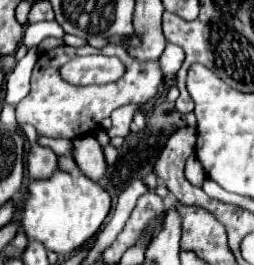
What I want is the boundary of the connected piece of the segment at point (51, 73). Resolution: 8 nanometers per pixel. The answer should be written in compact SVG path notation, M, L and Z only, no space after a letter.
M57 47L51 49L47 53L41 53L41 77L35 77L37 81L33 81L31 77L31 91L29 95L17 105L17 123L29 123L37 129L39 135L43 137L55 137L55 139L75 139L81 135L95 135L95 131L101 127L101 121L111 117L111 113L127 103L147 103L151 97L157 95L159 85L163 83L163 71L159 61L151 59L151 61L139 61L133 59L123 47L103 47L103 49L93 49L95 53L103 53L103 55L117 55L127 71L125 75L117 81L117 83L109 83L109 85L87 85L87 87L79 87L79 85L71 85L65 83L61 79L61 65L65 65L69 59L73 59L77 55L77 49L73 47Z

